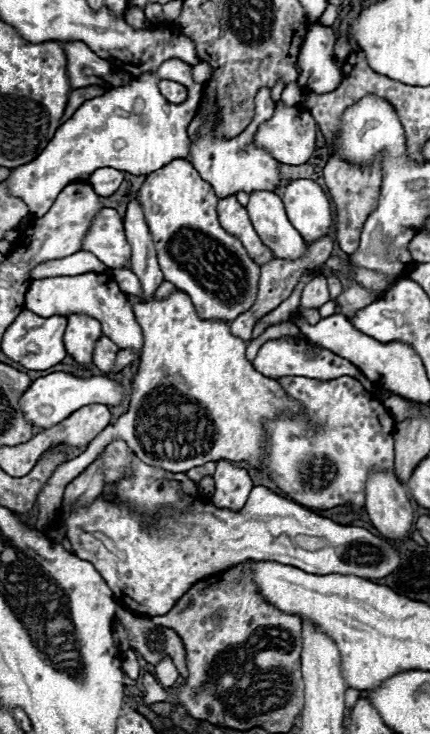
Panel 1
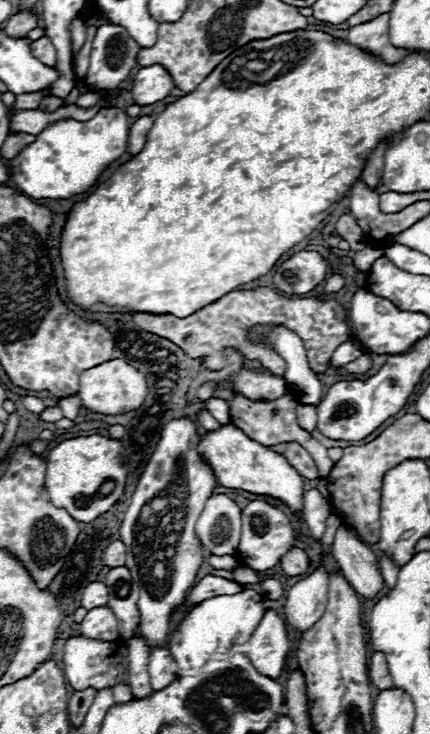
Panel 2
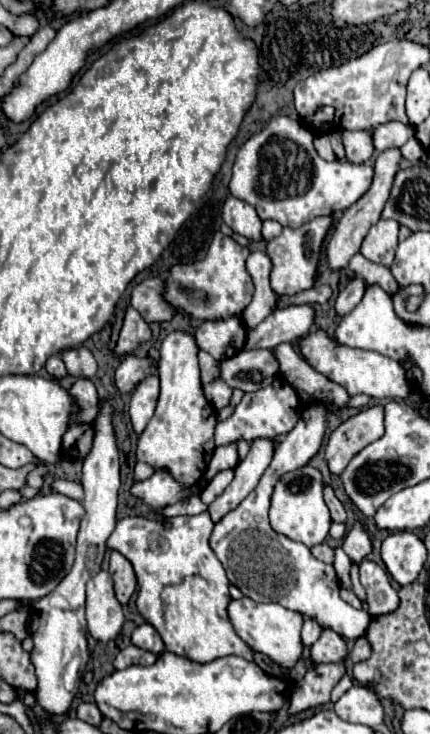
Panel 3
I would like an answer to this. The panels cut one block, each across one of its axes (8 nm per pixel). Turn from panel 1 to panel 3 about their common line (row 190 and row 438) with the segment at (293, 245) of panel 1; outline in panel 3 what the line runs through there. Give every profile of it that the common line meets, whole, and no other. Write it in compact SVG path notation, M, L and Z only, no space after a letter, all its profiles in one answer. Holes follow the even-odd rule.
M256 438L256 442L250 442L250 452L236 466L232 484L224 490L222 496L218 496L208 506L212 522L218 522L226 512L236 508L258 486L264 470L272 462L272 456L274 456L274 440Z

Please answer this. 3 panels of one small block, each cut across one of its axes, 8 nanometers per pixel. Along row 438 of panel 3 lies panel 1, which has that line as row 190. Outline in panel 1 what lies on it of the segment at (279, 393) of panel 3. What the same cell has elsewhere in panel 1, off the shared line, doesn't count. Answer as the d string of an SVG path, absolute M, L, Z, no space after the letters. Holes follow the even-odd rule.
M260 88L258 94L256 94L256 100L254 100L254 118L252 122L246 126L244 132L240 132L238 136L234 138L222 138L218 136L218 126L220 126L220 116L218 116L218 108L212 106L208 102L208 98L202 98L200 102L200 118L202 118L202 128L198 130L196 138L190 142L190 162L192 166L200 172L200 176L212 184L212 188L216 190L216 196L218 198L226 198L226 196L232 196L240 190L252 194L256 190L270 190L274 192L280 184L280 172L278 172L278 162L268 154L264 152L262 148L256 148L252 144L252 138L254 138L254 132L256 128L268 120L268 116L272 116L274 112L274 102L270 98L270 88Z

